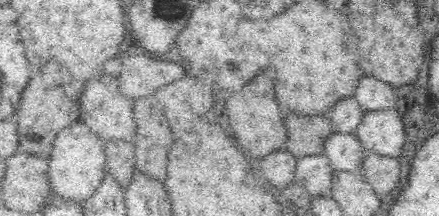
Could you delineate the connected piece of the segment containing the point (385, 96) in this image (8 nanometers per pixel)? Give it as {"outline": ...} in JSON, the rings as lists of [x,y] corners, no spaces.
{"outline":[[[360,77],[353,96],[366,112],[394,108],[396,103],[396,95],[392,86],[374,77]]]}

